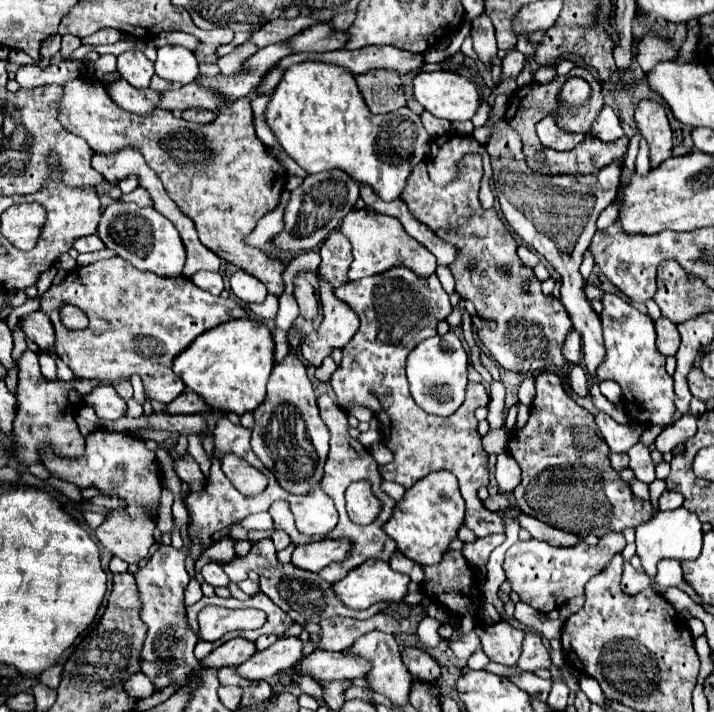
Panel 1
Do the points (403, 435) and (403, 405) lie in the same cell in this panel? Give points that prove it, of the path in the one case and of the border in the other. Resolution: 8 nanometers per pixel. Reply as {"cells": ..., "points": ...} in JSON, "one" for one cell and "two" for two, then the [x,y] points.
{"cells":"one","points":[[405,420]]}

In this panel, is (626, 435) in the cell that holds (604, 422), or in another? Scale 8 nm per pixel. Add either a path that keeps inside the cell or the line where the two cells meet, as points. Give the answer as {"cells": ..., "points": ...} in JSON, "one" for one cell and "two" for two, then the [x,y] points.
{"cells":"one","points":[[612,431]]}

